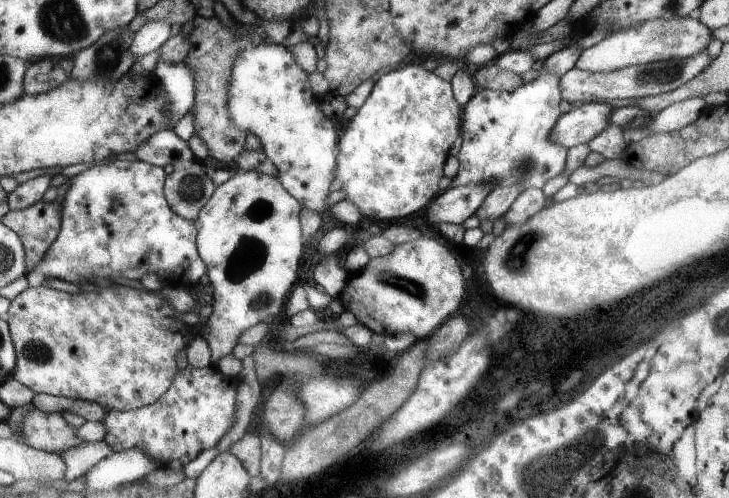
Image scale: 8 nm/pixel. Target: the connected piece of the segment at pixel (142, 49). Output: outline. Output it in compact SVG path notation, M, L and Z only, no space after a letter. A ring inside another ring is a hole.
M145 22L133 36L129 44L129 52L137 60L161 47L169 37L170 26L163 22Z

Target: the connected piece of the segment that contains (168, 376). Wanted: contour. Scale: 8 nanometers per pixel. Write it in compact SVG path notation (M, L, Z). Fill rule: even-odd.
M111 285L107 288L98 288L98 292L80 293L75 289L59 291L48 286L41 288L26 288L22 293L12 300L12 306L2 318L9 324L12 338L17 350L17 367L12 375L21 384L31 388L33 392L39 394L49 394L69 399L90 401L104 408L113 408L113 410L132 410L142 408L152 404L165 393L172 385L172 379L177 373L177 364L175 358L177 354L189 345L192 341L192 334L188 331L188 326L179 320L179 312L175 312L163 298L149 291L137 290L137 288L128 288L127 286Z

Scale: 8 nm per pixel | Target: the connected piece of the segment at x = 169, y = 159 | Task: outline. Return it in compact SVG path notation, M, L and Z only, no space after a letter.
M171 128L145 138L145 141L133 150L133 154L137 161L148 163L149 166L161 166L161 169L167 164L174 169L186 168L195 160L188 142L178 138Z

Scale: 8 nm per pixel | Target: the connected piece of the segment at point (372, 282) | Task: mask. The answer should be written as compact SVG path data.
M422 236L394 245L389 254L369 258L363 268L349 275L345 282L345 288L339 290L337 300L343 311L347 310L352 313L357 322L371 333L383 336L393 335L397 332L410 333L416 341L427 339L440 328L443 322L447 322L451 312L455 312L459 308L463 294L465 294L465 286L463 286L461 270L459 270L455 258L451 256L451 252L443 244Z

